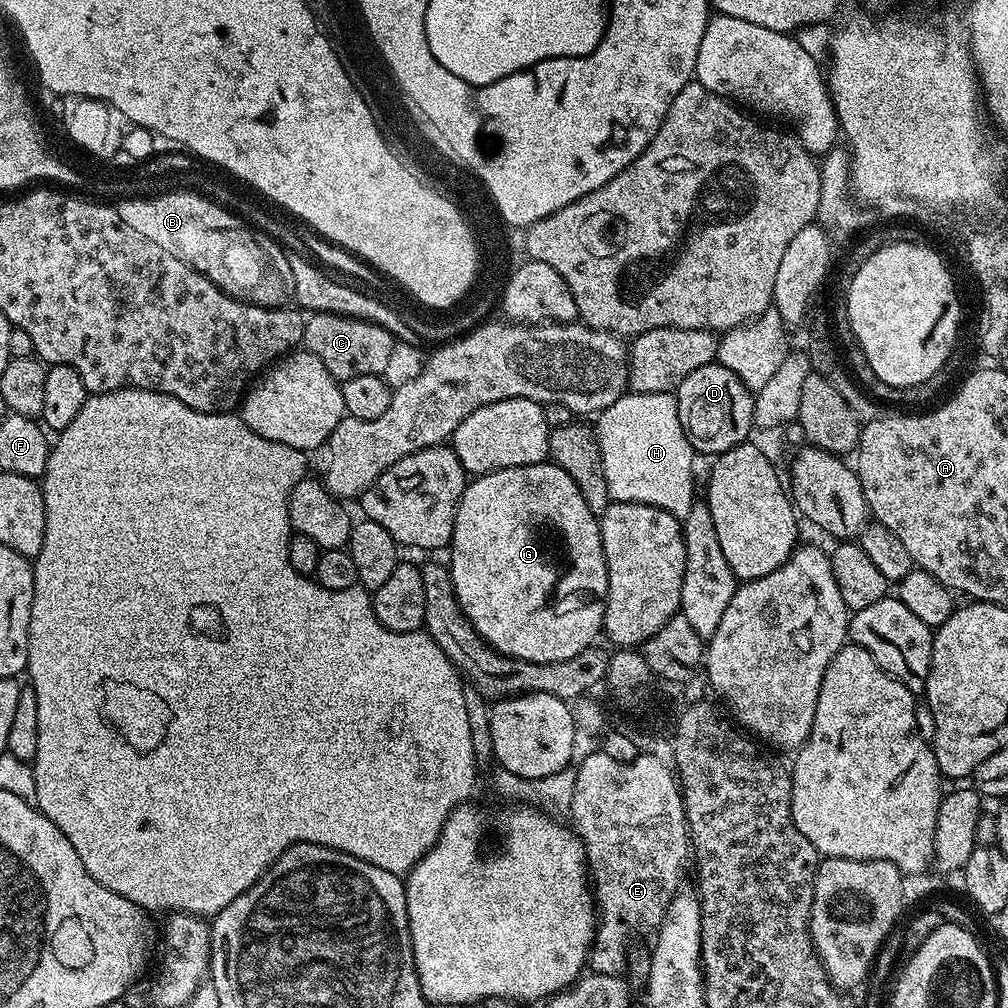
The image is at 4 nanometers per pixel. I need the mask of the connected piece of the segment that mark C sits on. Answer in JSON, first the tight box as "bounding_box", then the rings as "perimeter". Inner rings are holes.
{"bounding_box":[303,312,396,382],"perimeter":[[[313,312],[304,322],[303,347],[314,354],[314,358],[318,358],[318,362],[322,362],[326,370],[330,370],[335,380],[341,382],[350,378],[362,378],[362,374],[383,376],[387,358],[396,343],[396,337],[382,326],[342,314]]]}

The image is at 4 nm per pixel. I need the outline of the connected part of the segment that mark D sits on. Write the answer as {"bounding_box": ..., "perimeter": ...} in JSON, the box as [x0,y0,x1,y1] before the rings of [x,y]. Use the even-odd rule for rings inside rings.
{"bounding_box":[675,362,755,458],"perimeter":[[[718,362],[698,366],[675,390],[678,418],[686,438],[697,453],[705,452],[708,458],[715,458],[720,453],[734,446],[745,443],[754,432],[752,415],[755,412],[754,394],[734,374]]]}

